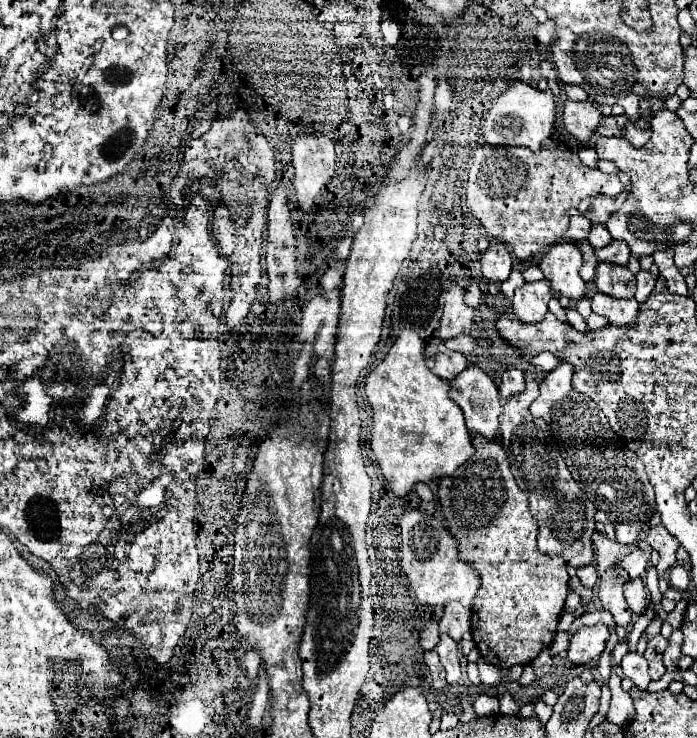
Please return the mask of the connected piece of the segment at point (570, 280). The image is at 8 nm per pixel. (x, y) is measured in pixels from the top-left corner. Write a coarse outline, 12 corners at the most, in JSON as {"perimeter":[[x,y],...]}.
{"perimeter":[[555,243],[539,269],[557,295],[581,299],[585,281],[575,243]]}

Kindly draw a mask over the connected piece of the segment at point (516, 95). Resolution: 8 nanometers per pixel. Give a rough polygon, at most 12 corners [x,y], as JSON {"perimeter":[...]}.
{"perimeter":[[497,85],[477,111],[487,145],[537,151],[551,137],[551,91]]}

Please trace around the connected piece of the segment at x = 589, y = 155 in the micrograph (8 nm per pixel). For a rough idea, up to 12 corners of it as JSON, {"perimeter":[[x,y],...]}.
{"perimeter":[[579,147],[579,159],[597,167],[597,153],[593,147]]}

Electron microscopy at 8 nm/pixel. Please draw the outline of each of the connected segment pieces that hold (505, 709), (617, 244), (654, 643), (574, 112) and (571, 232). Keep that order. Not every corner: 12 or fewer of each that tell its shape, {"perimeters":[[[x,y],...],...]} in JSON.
{"perimeters":[[[505,691],[498,697],[500,713],[516,715],[519,706]],[[611,241],[595,249],[599,261],[627,265],[629,245]],[[655,635],[647,643],[645,657],[653,681],[665,673],[663,651],[667,639]],[[565,101],[563,125],[585,143],[601,121],[589,101]],[[571,209],[567,237],[575,243],[587,239],[591,221]]]}

